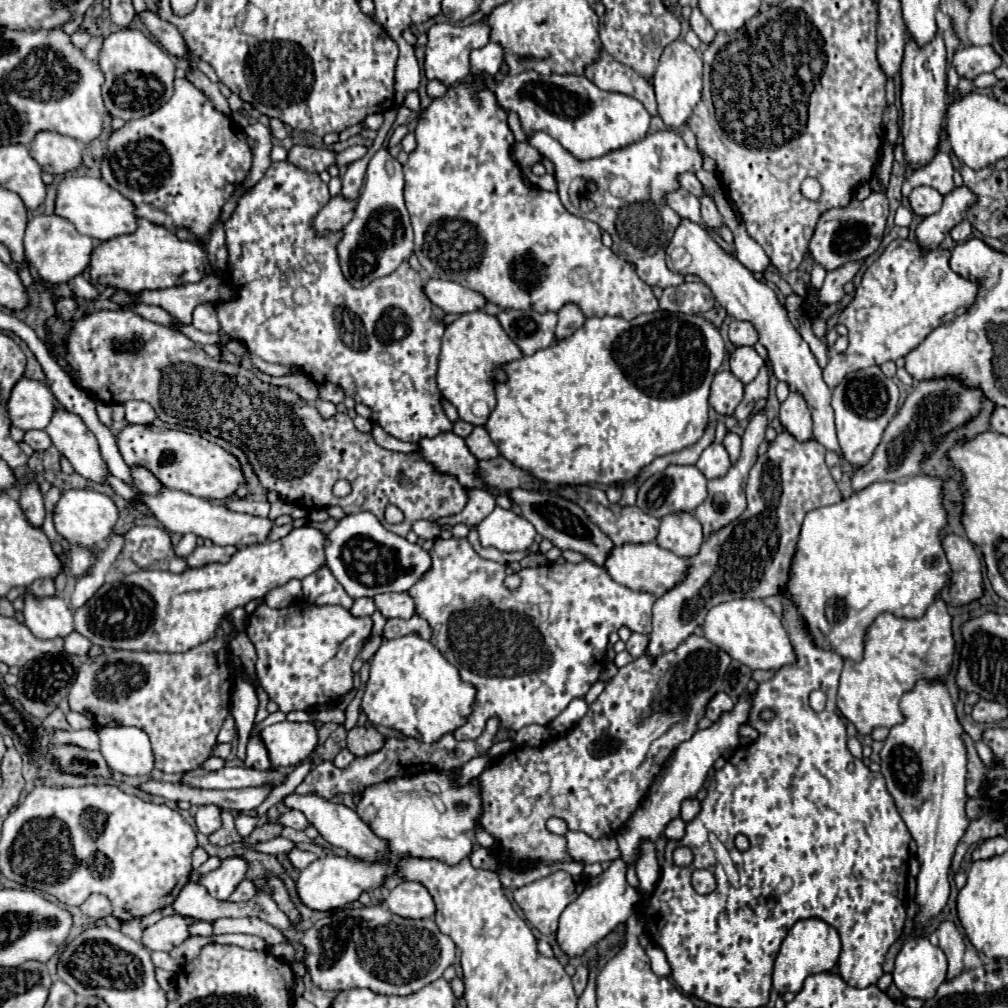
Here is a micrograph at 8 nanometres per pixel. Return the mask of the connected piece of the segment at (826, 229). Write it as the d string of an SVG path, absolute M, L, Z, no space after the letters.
M872 192L866 200L852 200L844 208L828 210L818 220L818 226L808 246L808 254L816 264L824 266L826 270L834 270L850 260L868 258L878 250L882 242L886 218L888 218L888 200L882 192Z

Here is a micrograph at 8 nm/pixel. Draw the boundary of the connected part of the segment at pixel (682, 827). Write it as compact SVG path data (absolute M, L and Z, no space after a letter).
M676 818L676 820L672 820L672 822L666 826L664 836L666 836L668 840L682 840L682 838L684 838L684 832L686 832L686 824L682 822L682 818Z

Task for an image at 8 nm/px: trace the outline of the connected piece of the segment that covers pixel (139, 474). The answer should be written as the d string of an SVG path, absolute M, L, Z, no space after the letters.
M134 468L132 470L132 478L134 478L134 488L142 494L150 494L156 496L156 492L160 492L160 488L164 488L160 484L160 480L146 468Z

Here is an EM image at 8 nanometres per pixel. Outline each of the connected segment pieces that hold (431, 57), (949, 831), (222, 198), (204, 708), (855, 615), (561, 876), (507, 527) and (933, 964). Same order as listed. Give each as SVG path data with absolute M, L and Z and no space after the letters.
M480 20L470 26L456 26L448 22L436 22L428 30L428 44L426 44L426 58L424 58L424 72L428 80L438 80L444 86L452 86L462 82L470 74L470 52L484 48L488 44L488 20Z
M918 682L912 692L904 694L900 708L906 720L890 728L880 750L880 774L886 780L886 788L894 798L902 820L918 844L920 874L916 880L916 904L920 906L920 912L916 922L926 926L948 902L952 856L970 824L966 818L968 760L962 740L964 728L956 718L954 704L942 682Z
M184 78L176 80L174 86L176 88L170 102L144 118L128 120L110 136L108 152L102 162L102 178L134 204L150 204L150 208L154 210L144 212L150 222L166 228L182 226L196 238L208 240L222 204L232 196L232 192L244 182L246 174L250 172L252 152L246 144L244 130L230 116L218 112L192 82Z
M222 628L214 640L208 640L182 654L158 654L158 652L126 652L114 650L110 654L100 654L86 660L80 666L78 678L74 680L68 702L70 710L84 714L98 726L118 724L136 726L144 730L152 742L152 752L156 768L168 774L184 774L202 766L208 756L226 758L230 754L230 744L216 744L216 736L228 718L228 696L232 690L232 660Z
M918 474L904 482L870 484L838 504L808 512L792 560L786 594L798 604L798 610L818 644L832 648L842 658L860 660L864 650L864 630L878 614L892 612L902 618L924 616L926 608L952 578L952 568L942 548L944 528L948 526L942 490L944 478Z
M558 870L546 878L514 890L514 900L522 908L526 920L542 934L554 934L558 930L560 914L564 912L568 902L576 898L576 882L564 870Z
M498 506L476 526L476 530L484 548L492 546L500 552L524 552L536 536L536 530L528 520Z
M910 938L896 956L892 976L904 996L928 1000L946 980L946 956L938 946L932 946L928 938Z

